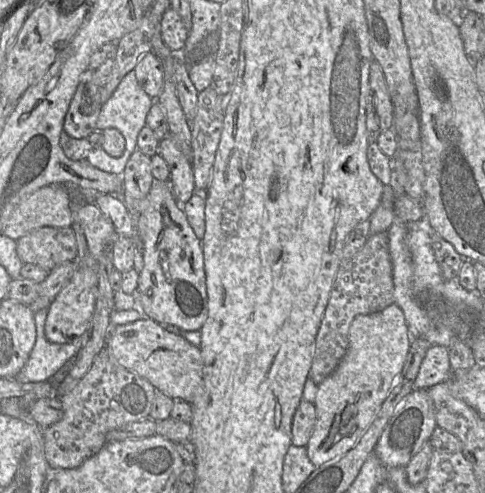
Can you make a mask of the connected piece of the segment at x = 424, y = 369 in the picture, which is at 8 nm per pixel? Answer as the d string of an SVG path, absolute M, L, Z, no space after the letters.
M431 345L423 358L414 389L429 389L450 378L448 349L441 345Z

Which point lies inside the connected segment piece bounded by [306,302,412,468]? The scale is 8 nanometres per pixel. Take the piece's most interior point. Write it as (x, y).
(346, 402)

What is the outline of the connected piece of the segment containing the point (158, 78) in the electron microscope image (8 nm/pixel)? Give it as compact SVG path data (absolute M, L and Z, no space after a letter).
M149 51L134 68L137 81L142 89L154 100L161 94L164 83L163 64L157 55Z

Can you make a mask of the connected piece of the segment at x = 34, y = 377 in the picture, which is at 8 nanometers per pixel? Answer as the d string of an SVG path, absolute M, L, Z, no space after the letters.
M35 323L36 341L25 366L15 376L20 383L49 381L69 360L73 359L87 337L85 332L72 343L51 343L45 336L45 323Z

